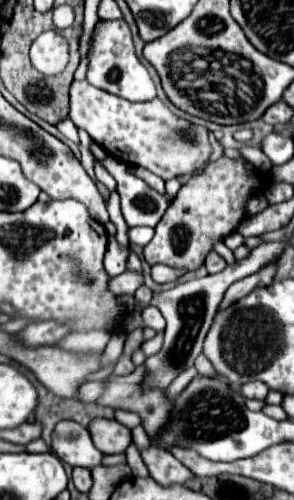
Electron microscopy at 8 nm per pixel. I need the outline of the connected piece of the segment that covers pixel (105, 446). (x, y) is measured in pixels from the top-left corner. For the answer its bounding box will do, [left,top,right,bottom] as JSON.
[87,419,131,453]

